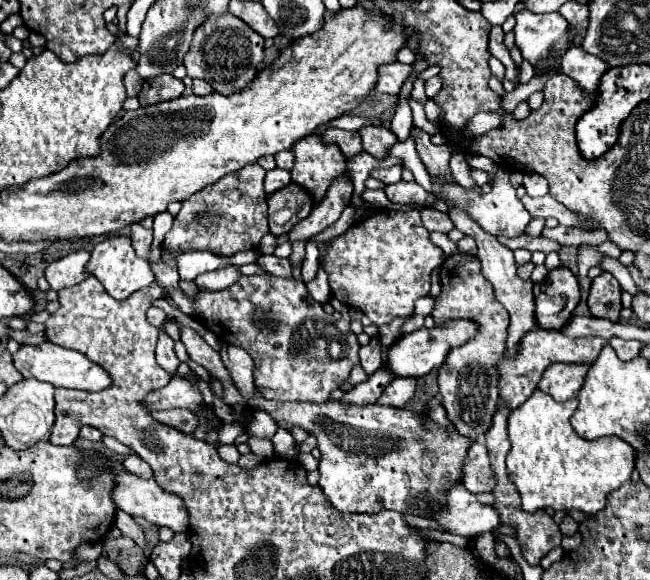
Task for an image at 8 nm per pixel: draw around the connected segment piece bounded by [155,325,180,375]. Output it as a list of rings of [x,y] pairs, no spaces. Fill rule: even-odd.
[[[164,325],[158,327],[160,335],[158,335],[158,343],[156,343],[155,355],[156,361],[162,365],[162,369],[166,369],[170,375],[176,373],[176,367],[178,367],[178,357],[174,353],[174,341],[172,337],[164,331]]]

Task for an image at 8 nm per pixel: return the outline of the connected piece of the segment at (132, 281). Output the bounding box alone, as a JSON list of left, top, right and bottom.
[88,235,154,299]

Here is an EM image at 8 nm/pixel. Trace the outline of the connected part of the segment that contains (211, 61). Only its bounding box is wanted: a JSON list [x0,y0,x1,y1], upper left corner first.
[184,13,264,95]

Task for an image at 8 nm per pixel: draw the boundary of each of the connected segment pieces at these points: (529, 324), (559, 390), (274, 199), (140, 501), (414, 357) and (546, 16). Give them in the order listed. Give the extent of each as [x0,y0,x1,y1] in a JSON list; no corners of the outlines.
[[448,205,536,355],[538,363,590,401],[268,185,314,235],[104,457,188,533],[386,319,480,377],[516,13,570,65]]

